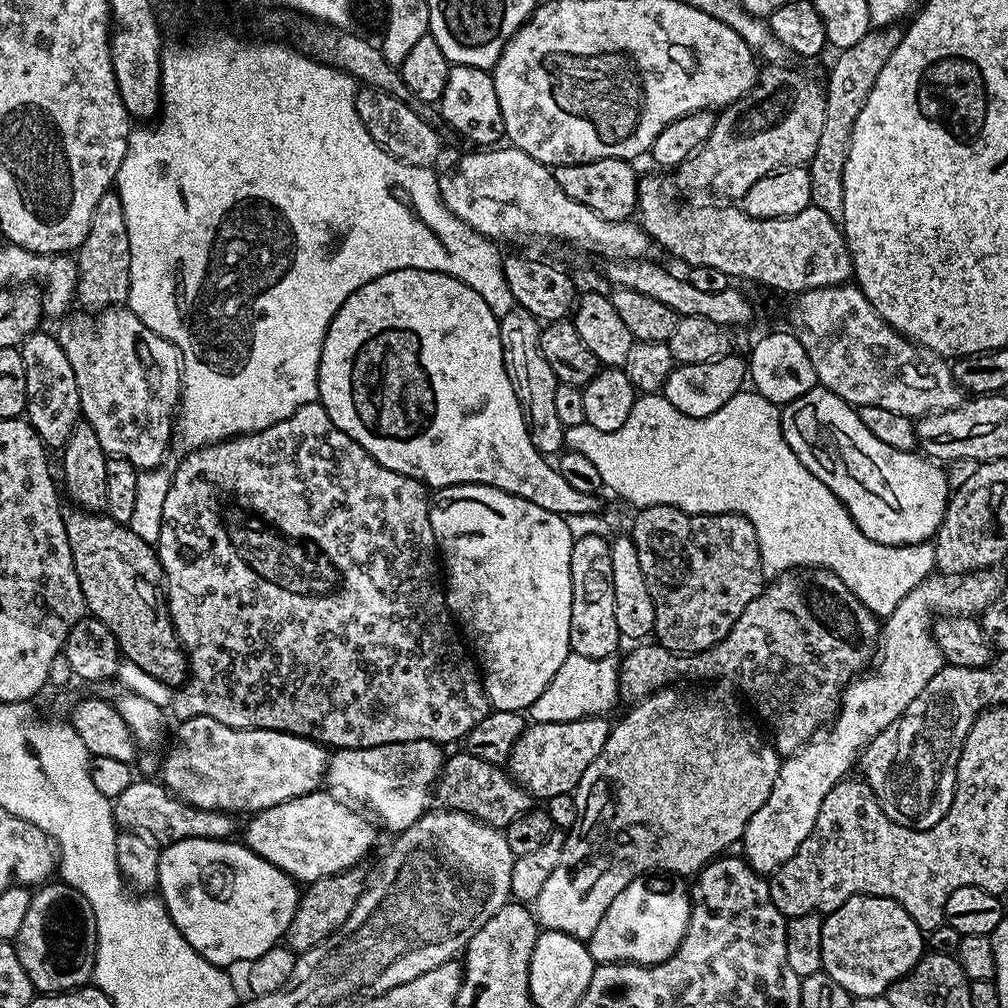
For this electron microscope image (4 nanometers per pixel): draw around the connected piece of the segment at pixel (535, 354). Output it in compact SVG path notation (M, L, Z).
M513 306L505 316L499 317L499 321L504 365L508 371L510 382L514 386L514 394L522 406L522 414L530 434L530 442L534 442L536 451L541 456L555 457L565 447L563 444L566 430L562 426L562 422L558 422L558 414L554 407L554 390L558 381L554 370L550 370L546 358L542 358L542 350L540 349L541 321L519 306Z

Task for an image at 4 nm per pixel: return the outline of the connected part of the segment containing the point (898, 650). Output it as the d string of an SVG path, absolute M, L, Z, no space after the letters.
M985 570L967 572L961 576L933 574L914 586L902 602L883 621L878 647L874 653L875 663L870 670L856 677L840 697L840 711L830 723L818 729L805 744L787 757L774 778L770 798L750 818L742 837L743 859L756 872L771 874L781 868L806 842L818 810L822 810L822 798L860 759L860 753L894 718L926 690L926 682L946 667L946 661L936 639L932 637L935 614L980 614L1000 593L1002 581L999 571Z

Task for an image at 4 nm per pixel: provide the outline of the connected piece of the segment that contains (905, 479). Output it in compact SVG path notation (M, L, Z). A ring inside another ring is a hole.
M814 387L802 394L802 398L794 398L794 402L783 405L780 408L780 425L784 441L790 450L794 450L794 454L798 454L802 466L806 466L806 470L810 470L810 474L814 474L822 486L826 486L840 499L866 538L879 544L898 546L922 544L935 537L950 495L948 476L940 469L943 467L939 463L929 462L916 452L894 450L886 446L886 442L878 442L878 438L866 430L859 411L828 388Z

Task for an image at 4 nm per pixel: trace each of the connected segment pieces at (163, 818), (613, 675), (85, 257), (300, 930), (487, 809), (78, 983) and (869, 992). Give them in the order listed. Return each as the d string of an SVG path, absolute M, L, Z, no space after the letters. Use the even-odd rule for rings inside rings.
M133 779L120 796L115 797L112 814L117 825L129 832L142 832L157 842L173 844L186 838L206 838L207 840L227 840L233 834L236 824L227 812L202 810L180 800L163 783L152 780Z
M568 654L546 690L538 696L528 709L535 723L576 721L607 712L619 701L620 660L616 656L602 659L585 658ZM606 709L606 710L605 710Z
M109 190L98 198L90 234L74 256L76 262L76 300L84 310L103 310L127 305L130 294L130 234L126 230L126 214L120 195Z
M360 866L347 868L345 872L311 881L303 889L294 918L284 931L283 943L290 951L299 954L310 950L318 946L318 942L330 938L330 934L334 934L344 925L366 887L366 875L364 876L362 869Z
M467 750L459 751L449 755L440 770L434 789L439 807L465 812L467 816L501 830L508 828L514 818L522 818L522 814L532 811L534 797L521 784L517 784L501 765L482 762L482 758L474 758L474 754Z
M52 883L32 892L30 910L26 910L22 930L14 941L18 962L40 994L70 992L87 985L96 961L96 919L90 902L66 883Z
M852 896L838 910L824 916L822 926L822 971L830 974L853 998L882 996L889 986L902 978L926 952L926 936L898 903L885 896Z

